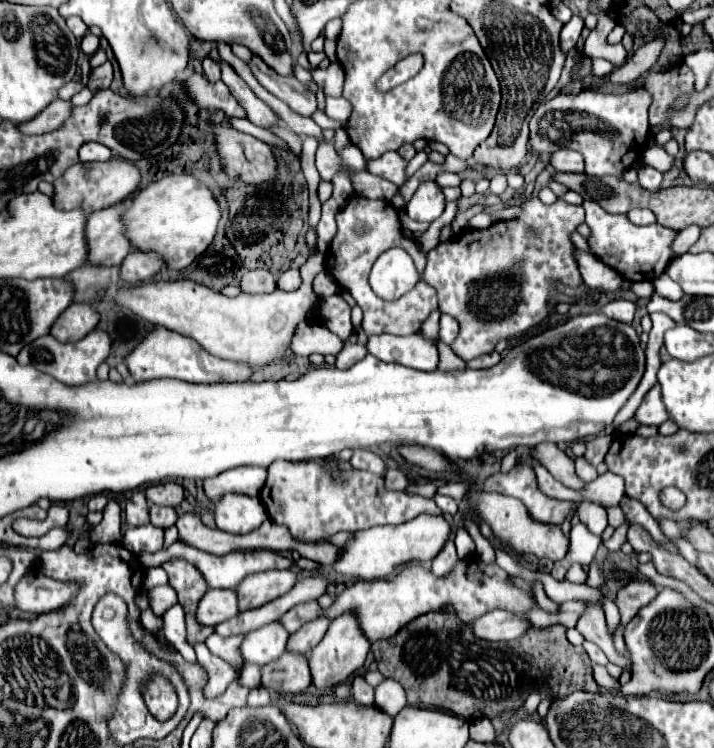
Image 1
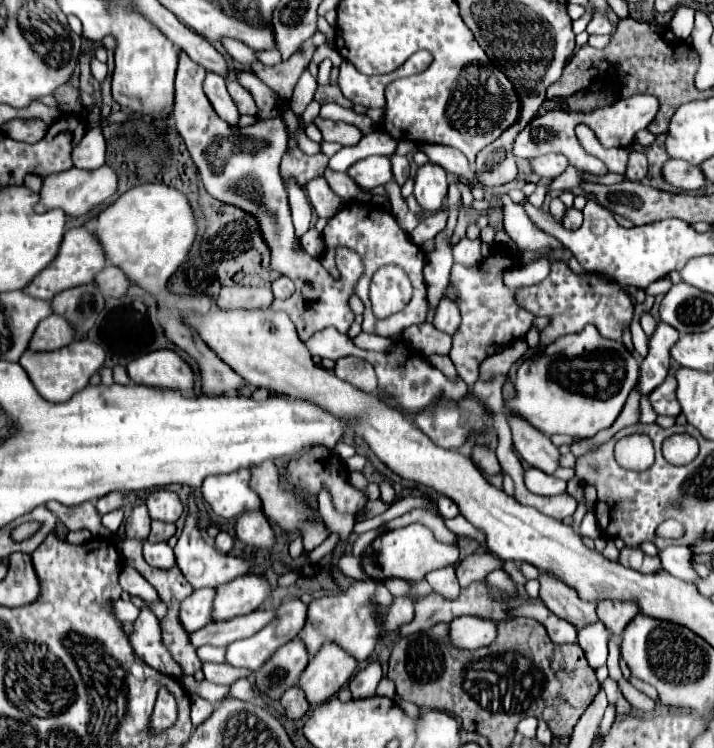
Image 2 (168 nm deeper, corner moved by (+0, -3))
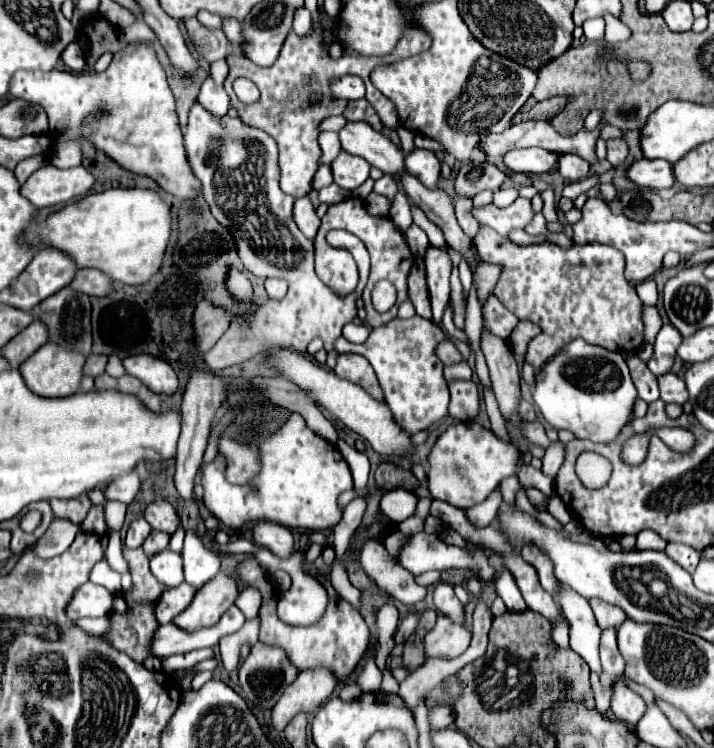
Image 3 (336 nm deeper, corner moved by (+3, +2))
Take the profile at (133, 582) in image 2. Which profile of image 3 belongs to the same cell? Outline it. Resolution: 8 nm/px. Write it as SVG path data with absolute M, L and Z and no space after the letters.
M108 532L108 548L106 548L106 562L110 564L112 570L116 570L118 574L130 572L124 556L122 556L122 542L120 542L120 534L118 532Z

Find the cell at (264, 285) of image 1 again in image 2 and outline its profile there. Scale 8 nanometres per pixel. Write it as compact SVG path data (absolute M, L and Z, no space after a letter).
M223 287L217 295L219 309L257 309L267 307L273 301L273 293L267 287Z

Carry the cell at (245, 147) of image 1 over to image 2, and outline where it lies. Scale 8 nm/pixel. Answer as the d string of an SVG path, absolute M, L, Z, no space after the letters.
M179 51L179 67L177 67L177 75L175 75L175 107L173 107L173 121L175 121L175 129L177 133L183 137L187 151L191 153L193 163L199 169L201 181L207 189L207 193L227 205L235 205L241 207L241 211L247 211L249 215L253 215L257 219L257 223L261 225L261 233L265 235L265 243L269 243L269 251L271 251L271 267L273 271L277 271L279 275L287 275L289 279L293 279L295 283L295 293L285 299L285 301L273 301L269 305L269 309L273 311L285 311L299 333L299 339L305 341L309 339L309 335L325 329L325 327L335 327L341 333L347 333L347 329L351 327L355 315L349 309L349 297L355 293L355 285L357 279L363 275L363 263L361 257L355 251L347 249L347 267L345 267L345 275L341 275L339 281L335 281L319 263L319 259L311 257L307 251L297 249L297 237L293 231L293 223L291 223L291 211L289 211L289 203L287 203L287 191L283 187L281 175L279 175L279 161L283 157L283 153L287 151L287 143L289 143L289 135L285 129L285 123L281 117L273 117L273 119L257 119L257 123L247 125L247 127L229 127L223 119L217 117L217 113L213 111L209 99L203 93L203 79L205 79L205 69L197 63L193 63L183 51Z

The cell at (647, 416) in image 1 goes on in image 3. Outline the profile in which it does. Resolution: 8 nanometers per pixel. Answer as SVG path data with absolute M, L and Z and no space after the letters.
M668 372L668 374L662 374L658 378L658 386L660 386L660 398L668 404L668 402L674 402L674 404L684 404L688 400L688 394L686 394L686 384L682 382L682 378L678 378L676 374Z

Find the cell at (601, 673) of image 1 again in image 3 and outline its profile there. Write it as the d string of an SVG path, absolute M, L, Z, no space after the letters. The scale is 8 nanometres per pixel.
M614 684L610 710L614 712L616 720L626 722L628 726L636 726L638 718L642 718L642 710L646 710L646 704L636 692L626 688L624 684Z

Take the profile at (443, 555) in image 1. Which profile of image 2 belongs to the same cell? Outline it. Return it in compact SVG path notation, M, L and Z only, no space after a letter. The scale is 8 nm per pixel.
M455 567L435 569L425 579L433 587L433 591L437 591L439 595L445 595L445 599L455 599L459 595L459 583L455 577Z

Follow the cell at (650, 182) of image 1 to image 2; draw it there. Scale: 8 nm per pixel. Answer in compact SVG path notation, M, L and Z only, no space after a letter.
M629 151L629 161L627 161L627 171L625 177L631 181L639 181L647 175L647 157L639 151Z

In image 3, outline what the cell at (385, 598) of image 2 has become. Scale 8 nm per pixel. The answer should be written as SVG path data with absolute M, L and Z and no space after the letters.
M374 650L366 656L366 662L364 662L364 668L362 672L356 676L356 684L360 686L362 692L376 692L380 688L380 682L382 682L382 674L380 670L376 668L374 664Z

